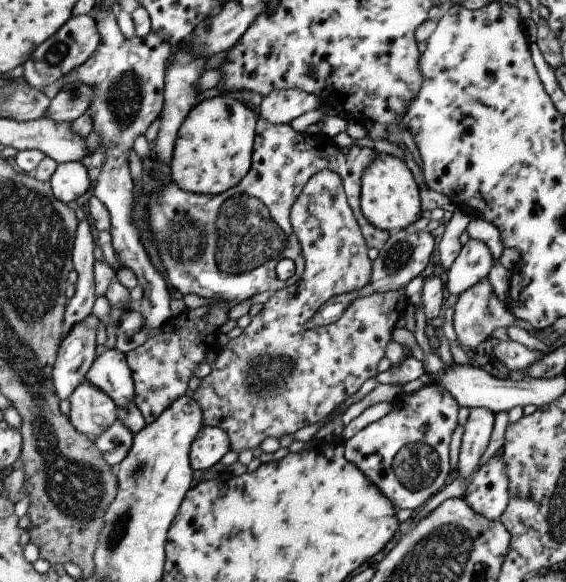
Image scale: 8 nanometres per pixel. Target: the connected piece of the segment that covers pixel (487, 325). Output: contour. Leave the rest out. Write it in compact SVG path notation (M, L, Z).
M488 278L479 282L459 296L459 301L453 310L453 327L457 333L457 344L464 349L477 349L484 341L487 341L495 328L506 327L515 322L515 318L509 313L505 302L498 300Z

